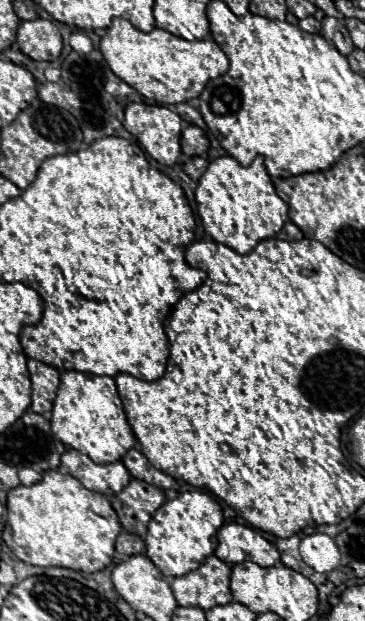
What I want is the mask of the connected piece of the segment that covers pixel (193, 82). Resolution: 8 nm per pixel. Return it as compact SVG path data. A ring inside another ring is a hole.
M126 18L112 20L106 36L100 42L100 50L110 70L120 80L124 80L144 98L154 100L158 104L178 104L198 98L206 82L222 76L230 66L226 54L212 38L188 42L184 38L172 36L162 28L142 32L134 28Z

